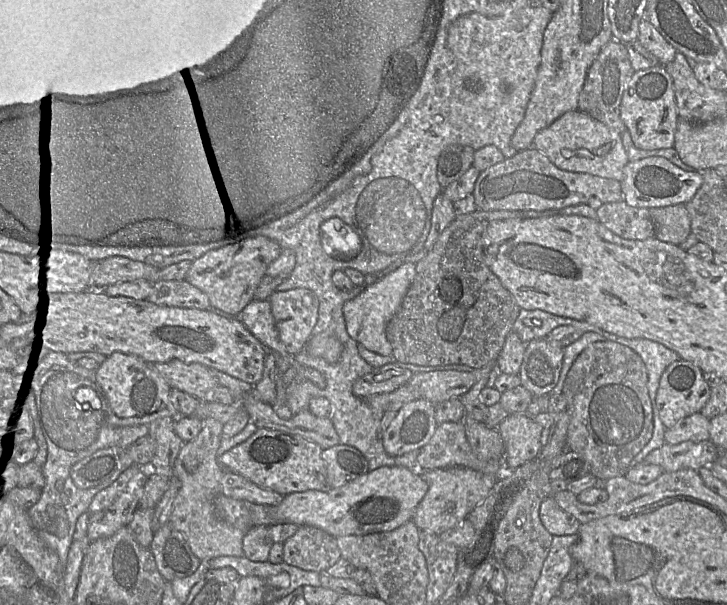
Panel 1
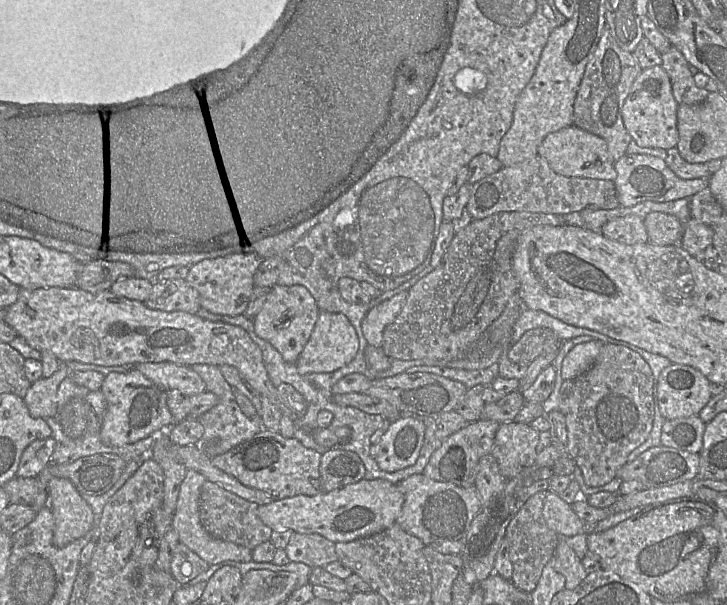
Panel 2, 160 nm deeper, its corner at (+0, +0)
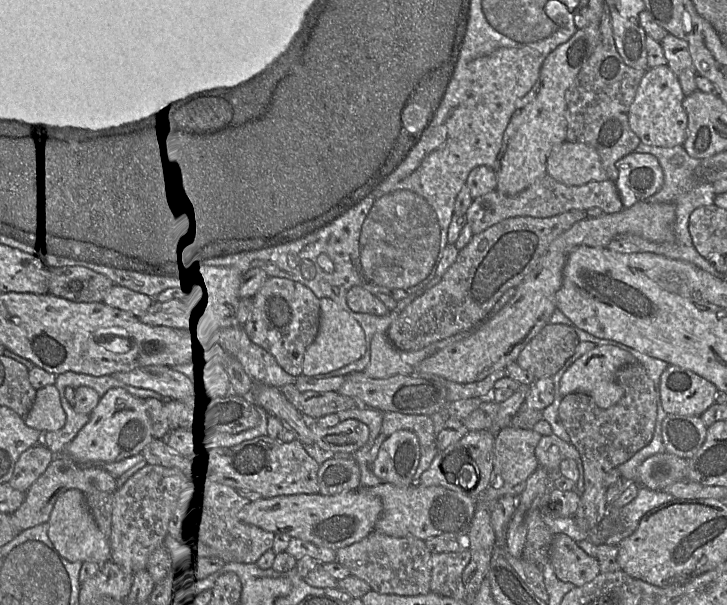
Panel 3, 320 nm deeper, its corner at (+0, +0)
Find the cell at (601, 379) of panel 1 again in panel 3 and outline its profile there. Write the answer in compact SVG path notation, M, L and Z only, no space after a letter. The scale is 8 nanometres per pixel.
M639 362L626 365L617 372L616 381L623 388L624 396L608 409L601 409L590 395L580 392L564 396L558 409L560 421L583 463L584 490L573 518L586 532L593 531L608 512L604 476L645 447L651 441L656 425L655 387L646 368Z

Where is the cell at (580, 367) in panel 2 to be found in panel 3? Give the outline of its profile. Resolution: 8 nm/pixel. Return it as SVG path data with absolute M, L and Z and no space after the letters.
M595 346L578 358L564 373L560 382L560 393L564 397L571 393L590 395L601 409L608 409L617 404L624 396L623 388L616 381L617 372L624 366L636 363L635 357L616 346Z

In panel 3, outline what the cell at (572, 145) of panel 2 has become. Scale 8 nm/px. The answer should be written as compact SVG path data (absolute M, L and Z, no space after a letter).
M569 141L563 142L549 154L547 174L569 186L580 186L609 179L594 147Z

